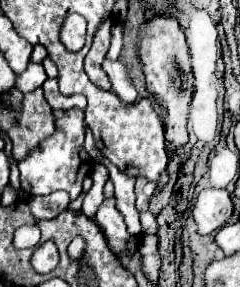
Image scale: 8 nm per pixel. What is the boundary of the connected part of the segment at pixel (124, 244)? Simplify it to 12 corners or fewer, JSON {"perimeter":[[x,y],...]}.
{"perimeter":[[116,200],[96,212],[96,224],[118,256],[138,254],[140,236],[128,232]]}

